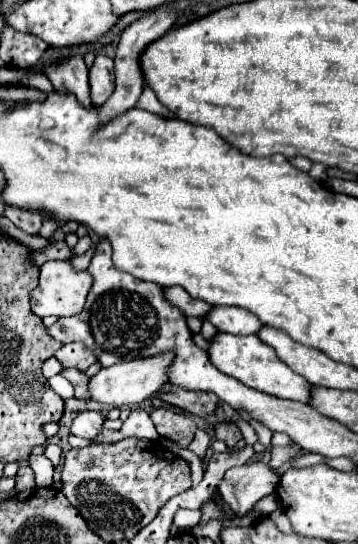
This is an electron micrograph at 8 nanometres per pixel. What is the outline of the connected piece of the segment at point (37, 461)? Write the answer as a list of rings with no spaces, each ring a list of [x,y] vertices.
[[[29,455],[25,463],[33,469],[37,477],[37,487],[49,487],[53,483],[53,463],[45,455]]]

